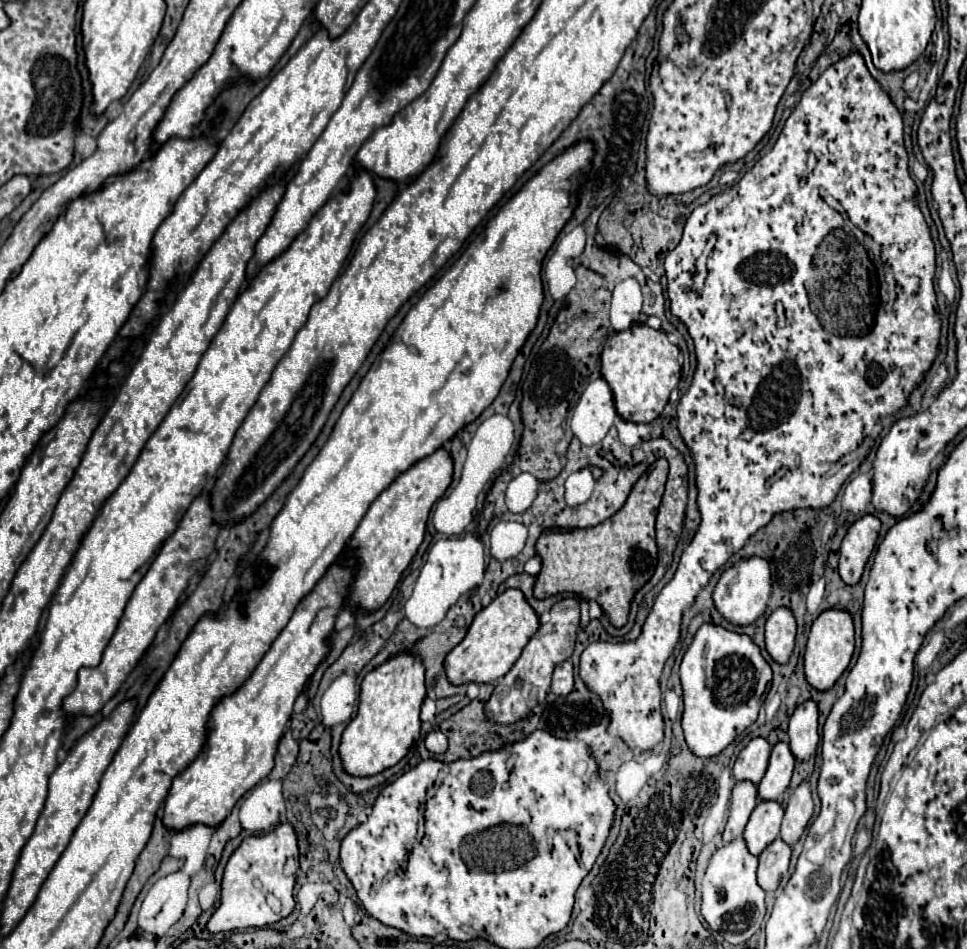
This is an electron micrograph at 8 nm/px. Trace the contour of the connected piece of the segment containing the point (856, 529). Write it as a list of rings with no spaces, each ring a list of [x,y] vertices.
[[[864,515],[848,529],[840,545],[838,573],[846,585],[856,585],[862,577],[868,557],[876,547],[880,533],[880,521],[874,515]]]

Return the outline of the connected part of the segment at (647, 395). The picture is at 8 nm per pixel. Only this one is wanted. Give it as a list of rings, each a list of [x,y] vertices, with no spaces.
[[[634,325],[606,339],[600,355],[600,373],[614,395],[614,407],[624,421],[650,423],[668,403],[672,389],[680,381],[678,347],[672,345],[664,331]]]

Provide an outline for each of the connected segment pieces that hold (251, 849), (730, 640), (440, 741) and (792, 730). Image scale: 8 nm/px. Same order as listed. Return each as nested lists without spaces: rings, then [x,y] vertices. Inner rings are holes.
[[[280,823],[276,829],[264,835],[252,835],[240,843],[224,867],[220,885],[220,905],[210,915],[206,929],[210,933],[266,927],[272,925],[294,909],[294,879],[298,871],[298,845],[296,833],[290,823]],[[266,893],[274,895],[280,905],[266,905]]]
[[[706,623],[698,629],[694,641],[684,653],[684,659],[680,663],[680,681],[682,681],[682,699],[684,699],[682,729],[684,729],[686,745],[694,755],[708,759],[720,755],[736,739],[736,735],[740,735],[746,727],[750,727],[756,721],[758,711],[764,703],[766,689],[772,681],[772,669],[748,635],[738,635],[726,631],[720,625]]]
[[[430,731],[430,733],[426,735],[426,739],[424,739],[424,745],[426,745],[426,749],[428,749],[430,753],[440,755],[440,753],[444,753],[444,751],[448,749],[448,739],[446,739],[446,735],[440,733],[440,731]]]
[[[804,701],[790,717],[788,725],[790,751],[796,761],[808,761],[820,741],[818,735],[818,707],[814,701]]]

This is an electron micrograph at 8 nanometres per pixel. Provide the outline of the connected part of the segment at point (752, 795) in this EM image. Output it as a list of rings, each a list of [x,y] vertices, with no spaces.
[[[750,781],[736,783],[736,787],[732,791],[732,801],[730,801],[730,817],[728,817],[726,829],[722,833],[724,843],[730,843],[734,839],[742,837],[748,817],[750,817],[752,809],[756,807],[756,803],[758,803],[756,785],[752,785]]]

